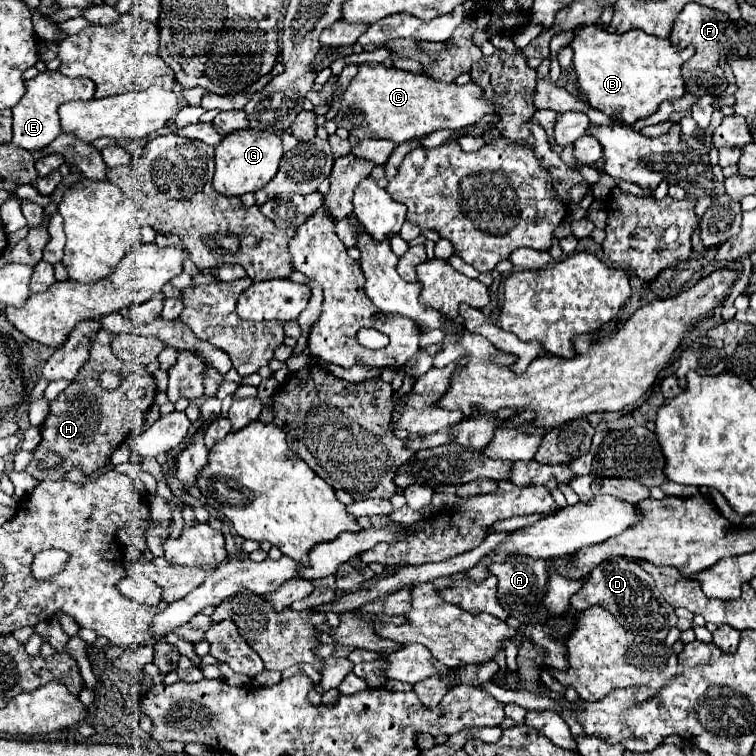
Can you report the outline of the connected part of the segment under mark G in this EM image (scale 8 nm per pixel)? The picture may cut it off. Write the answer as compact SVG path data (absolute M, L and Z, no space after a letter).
M241 129L233 131L223 137L223 141L215 147L215 175L213 175L213 187L221 195L243 195L243 193L255 193L257 189L265 187L277 173L279 161L283 157L281 149L281 137L267 131L255 131L255 129Z

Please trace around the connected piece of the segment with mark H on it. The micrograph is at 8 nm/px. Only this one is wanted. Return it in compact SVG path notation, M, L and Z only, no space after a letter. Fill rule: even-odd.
M99 329L91 335L89 359L79 369L73 383L49 405L49 417L41 427L41 443L35 449L35 461L41 463L47 459L47 453L55 453L61 457L61 463L53 469L41 469L39 465L27 465L27 473L31 473L37 481L45 479L63 479L65 471L71 467L81 467L87 475L105 465L111 453L131 435L133 429L143 427L145 415L153 405L153 397L157 393L155 377L147 373L145 365L127 363L113 355L111 341L113 333L107 329ZM113 371L123 375L123 381L117 389L105 391L99 383L101 373Z

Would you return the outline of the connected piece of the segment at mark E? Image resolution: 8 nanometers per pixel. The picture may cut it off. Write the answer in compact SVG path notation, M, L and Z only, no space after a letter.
M59 71L39 73L35 79L25 81L27 91L21 101L13 107L13 143L27 151L41 151L45 149L57 135L61 135L61 123L57 109L67 101L89 101L95 95L95 83L91 79L67 77Z

